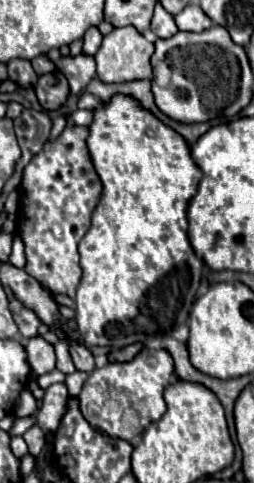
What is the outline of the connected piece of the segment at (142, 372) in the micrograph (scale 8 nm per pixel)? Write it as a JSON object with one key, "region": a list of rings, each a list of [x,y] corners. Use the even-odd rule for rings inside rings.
{"region":[[[144,347],[128,363],[108,363],[106,367],[94,369],[84,383],[80,397],[80,409],[86,421],[104,431],[110,437],[120,437],[134,441],[144,429],[158,421],[166,411],[166,401],[162,397],[166,385],[174,373],[174,361],[166,349]]]}

